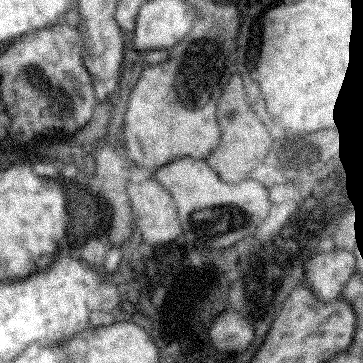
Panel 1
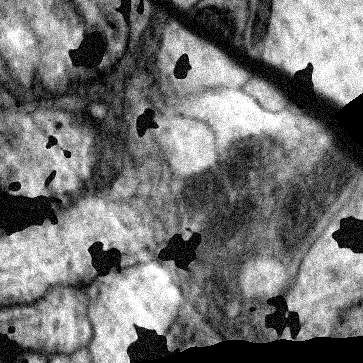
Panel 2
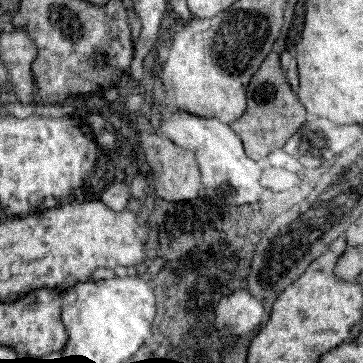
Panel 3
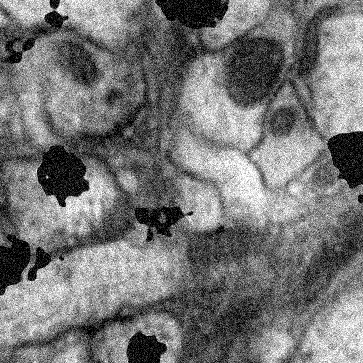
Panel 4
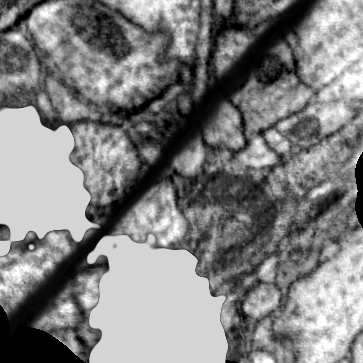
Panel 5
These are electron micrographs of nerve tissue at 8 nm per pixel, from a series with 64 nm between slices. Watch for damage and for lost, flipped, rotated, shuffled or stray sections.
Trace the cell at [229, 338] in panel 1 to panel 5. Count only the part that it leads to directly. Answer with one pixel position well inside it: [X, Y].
[267, 298]

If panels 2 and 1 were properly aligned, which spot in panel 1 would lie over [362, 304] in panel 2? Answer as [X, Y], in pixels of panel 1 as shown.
[337, 360]

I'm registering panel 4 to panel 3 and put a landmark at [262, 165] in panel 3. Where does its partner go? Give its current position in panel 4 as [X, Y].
[282, 194]

